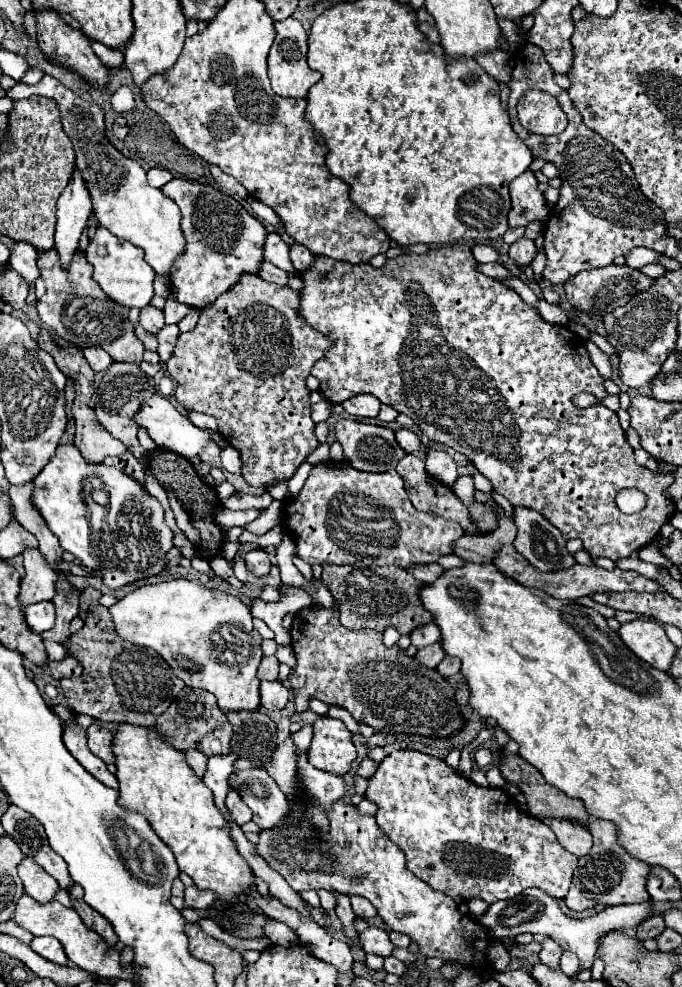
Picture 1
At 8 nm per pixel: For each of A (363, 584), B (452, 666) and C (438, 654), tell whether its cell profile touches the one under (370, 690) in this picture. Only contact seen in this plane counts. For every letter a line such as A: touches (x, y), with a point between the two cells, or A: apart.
A: touches (353, 629)
B: touches (440, 674)
C: touches (423, 665)

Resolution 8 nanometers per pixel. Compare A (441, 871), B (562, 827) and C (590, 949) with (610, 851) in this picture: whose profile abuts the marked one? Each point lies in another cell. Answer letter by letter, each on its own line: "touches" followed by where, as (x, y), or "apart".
A: touches (571, 878)
B: touches (592, 841)
C: touches (628, 903)

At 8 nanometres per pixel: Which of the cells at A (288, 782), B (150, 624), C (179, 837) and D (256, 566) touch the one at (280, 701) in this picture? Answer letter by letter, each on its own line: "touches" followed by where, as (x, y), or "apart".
A: apart
B: touches (259, 693)
C: apart
D: apart

